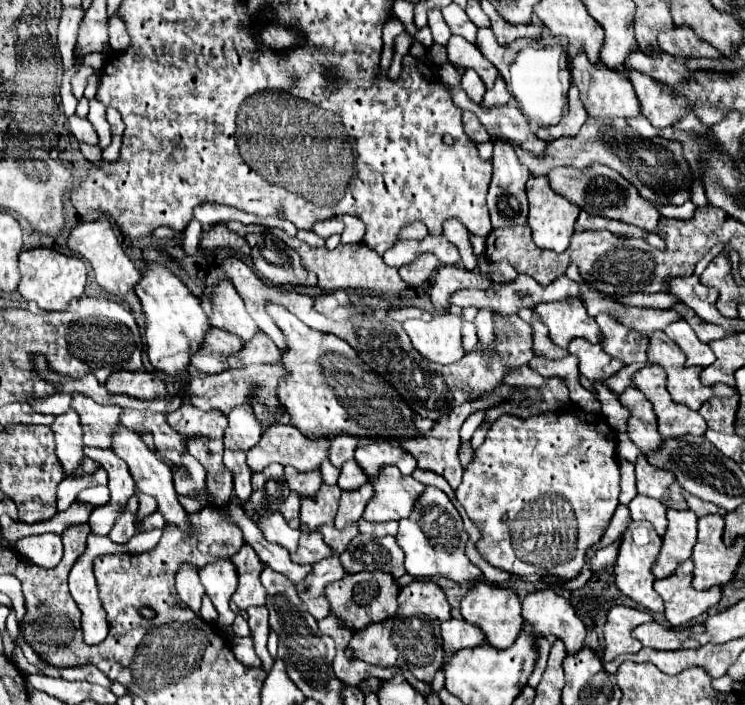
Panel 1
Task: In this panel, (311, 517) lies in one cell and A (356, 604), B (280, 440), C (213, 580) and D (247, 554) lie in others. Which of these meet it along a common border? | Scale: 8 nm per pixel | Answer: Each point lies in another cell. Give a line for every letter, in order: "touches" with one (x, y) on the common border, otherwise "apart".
A: apart
B: apart
C: apart
D: apart

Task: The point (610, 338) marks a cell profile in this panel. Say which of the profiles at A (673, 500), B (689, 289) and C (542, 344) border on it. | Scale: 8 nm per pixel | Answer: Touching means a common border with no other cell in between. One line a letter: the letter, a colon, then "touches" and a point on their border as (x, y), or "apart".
A: apart
B: apart
C: apart

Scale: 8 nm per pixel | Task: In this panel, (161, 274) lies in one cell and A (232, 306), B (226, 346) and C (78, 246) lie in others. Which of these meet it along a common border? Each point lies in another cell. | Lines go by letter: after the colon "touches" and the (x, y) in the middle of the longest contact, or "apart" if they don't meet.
A: touches (206, 320)
B: touches (197, 349)
C: touches (137, 295)

